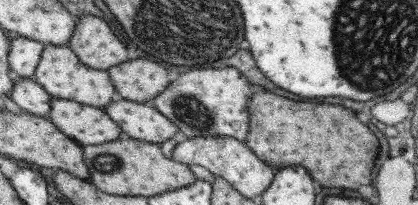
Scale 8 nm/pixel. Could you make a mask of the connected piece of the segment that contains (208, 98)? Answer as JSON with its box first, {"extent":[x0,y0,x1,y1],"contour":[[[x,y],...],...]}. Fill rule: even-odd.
{"extent":[148,68,252,142],"contour":[[[206,68],[192,70],[186,74],[180,73],[178,78],[164,89],[164,93],[154,97],[148,104],[174,124],[180,137],[188,139],[195,136],[230,136],[244,142],[249,131],[246,104],[250,100],[250,94],[252,90],[238,70]]]}

